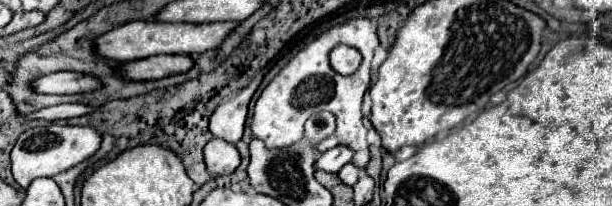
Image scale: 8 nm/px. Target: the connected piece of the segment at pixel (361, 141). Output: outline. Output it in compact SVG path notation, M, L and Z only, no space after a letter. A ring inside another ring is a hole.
M355 17L355 19L347 19L347 21L327 29L325 33L315 37L311 43L307 43L273 77L273 81L261 91L261 95L255 103L255 113L253 113L253 123L251 123L253 135L257 139L263 139L267 147L289 147L301 139L303 125L309 119L309 115L319 111L319 109L325 109L337 117L337 129L331 137L321 141L317 145L317 149L323 153L323 151L329 151L337 145L349 145L355 151L353 163L361 165L361 169L365 171L365 165L369 161L369 149L367 149L367 141L365 141L367 129L363 125L361 101L363 101L363 93L371 81L369 79L369 65L373 59L373 51L379 43L375 31L377 31L377 23L373 19ZM339 43L351 45L363 55L361 67L351 77L337 75L329 65L329 51Z

